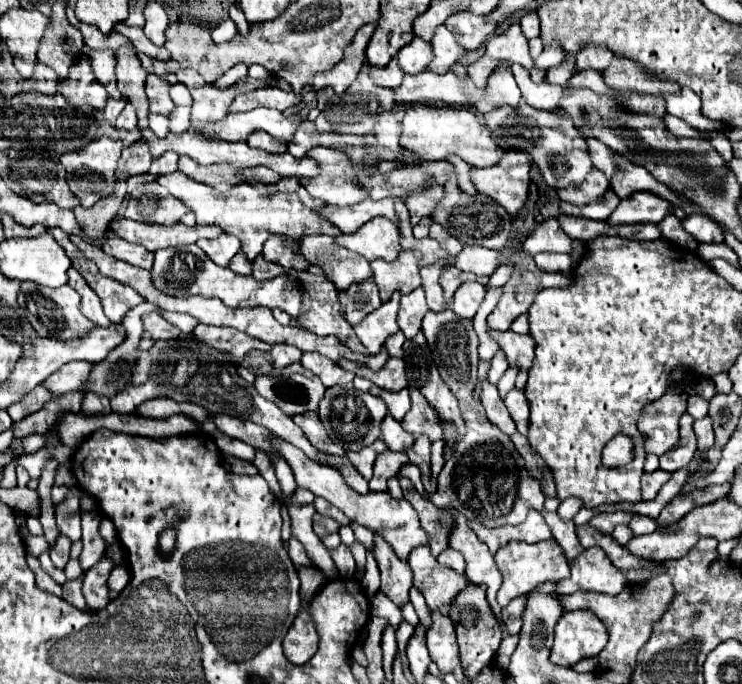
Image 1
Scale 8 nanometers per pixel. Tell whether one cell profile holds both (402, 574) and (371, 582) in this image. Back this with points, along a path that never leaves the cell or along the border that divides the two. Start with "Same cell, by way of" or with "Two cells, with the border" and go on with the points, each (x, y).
Two cells, with the border (370, 550), (374, 554), (374, 559), (376, 559), (376, 563), (378, 563), (378, 569), (380, 569), (382, 580), (380, 590)

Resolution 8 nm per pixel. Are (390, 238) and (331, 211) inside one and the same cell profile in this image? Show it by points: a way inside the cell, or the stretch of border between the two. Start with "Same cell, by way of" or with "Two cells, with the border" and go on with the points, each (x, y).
Two cells, with the border (343, 234), (355, 233), (364, 223), (376, 217), (385, 217), (397, 223)

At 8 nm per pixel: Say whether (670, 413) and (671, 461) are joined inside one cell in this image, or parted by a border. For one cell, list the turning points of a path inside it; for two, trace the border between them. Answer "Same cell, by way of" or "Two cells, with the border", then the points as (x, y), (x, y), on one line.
Two cells, with the border (659, 456), (664, 455), (664, 453), (667, 453), (678, 444), (679, 420), (687, 412)

